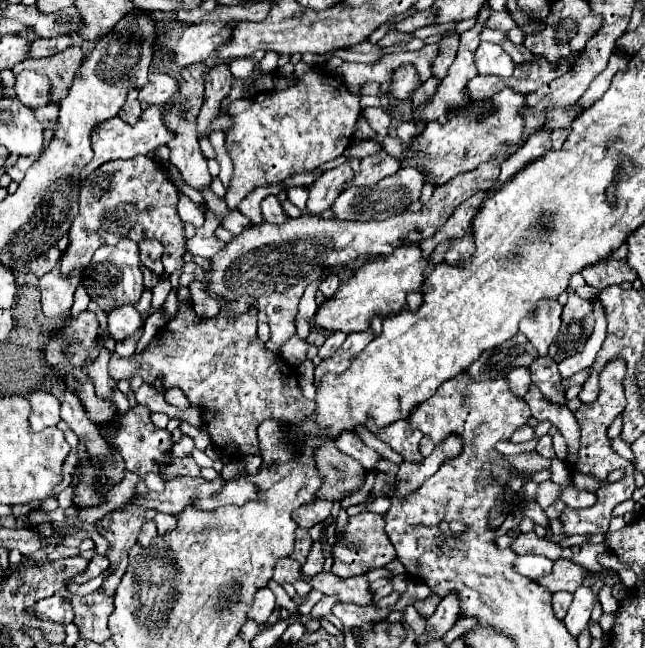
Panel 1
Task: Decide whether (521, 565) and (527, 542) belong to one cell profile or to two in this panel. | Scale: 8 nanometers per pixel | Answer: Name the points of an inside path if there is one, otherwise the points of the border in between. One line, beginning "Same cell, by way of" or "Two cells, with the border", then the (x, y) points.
Two cells, with the border (519, 556), (544, 556), (549, 557), (551, 560), (554, 560), (555, 562)

